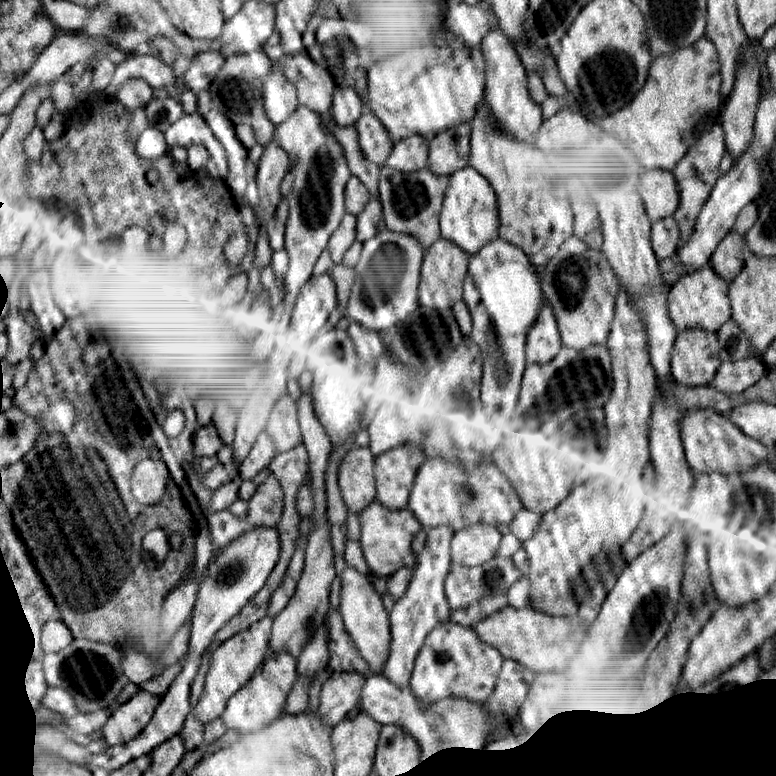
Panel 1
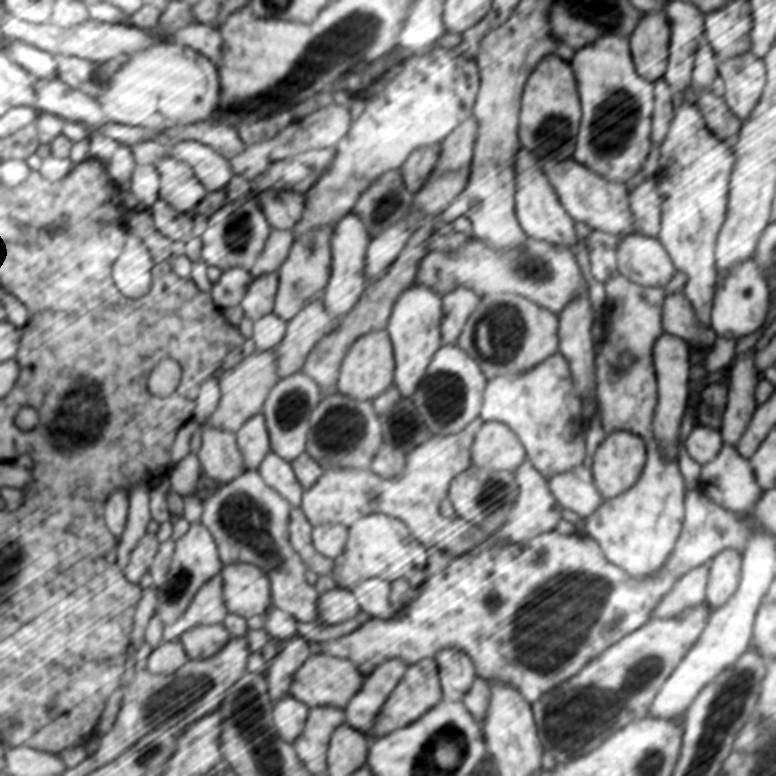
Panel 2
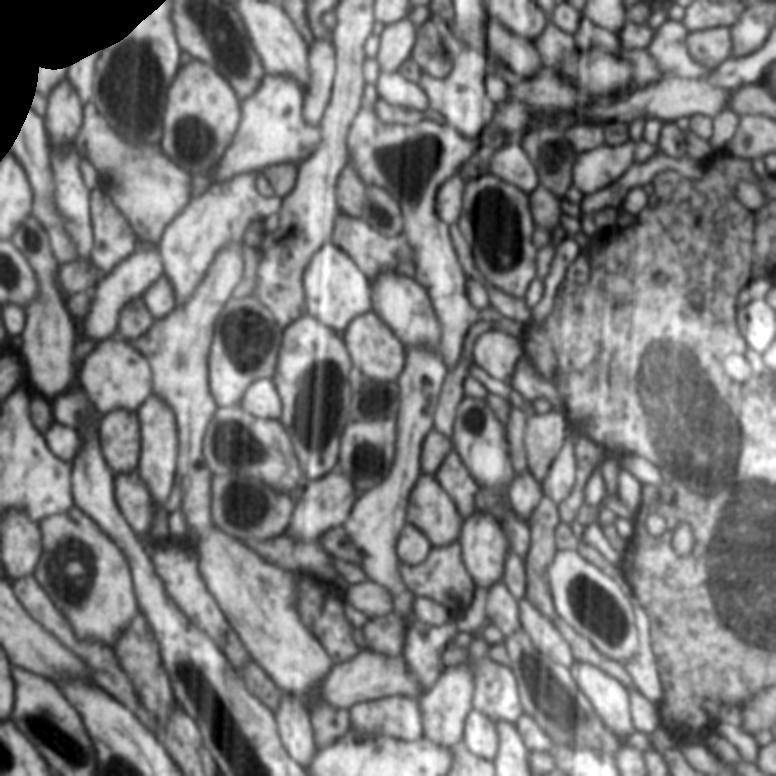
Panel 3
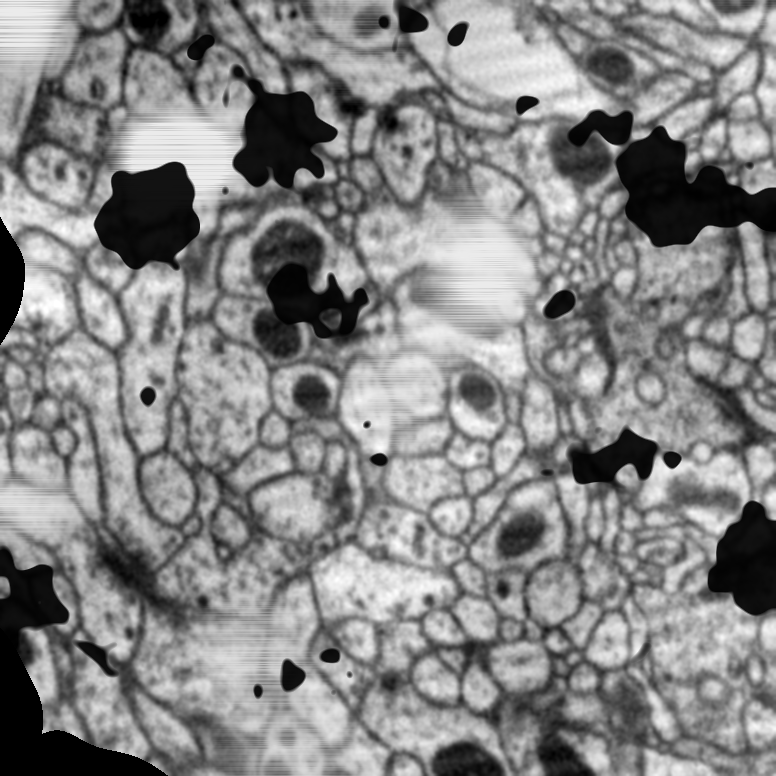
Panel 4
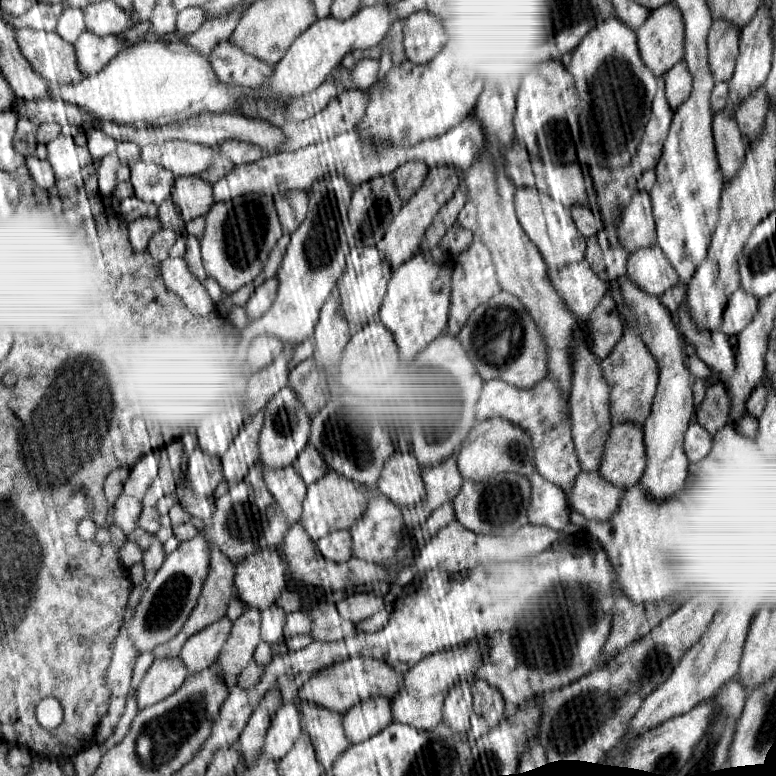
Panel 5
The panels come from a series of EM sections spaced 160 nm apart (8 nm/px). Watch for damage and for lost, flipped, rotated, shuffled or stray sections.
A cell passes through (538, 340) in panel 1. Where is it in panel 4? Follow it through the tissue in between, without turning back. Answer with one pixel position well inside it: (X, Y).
(223, 387)

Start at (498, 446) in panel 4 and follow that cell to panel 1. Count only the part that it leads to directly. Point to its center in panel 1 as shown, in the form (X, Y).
(393, 424)

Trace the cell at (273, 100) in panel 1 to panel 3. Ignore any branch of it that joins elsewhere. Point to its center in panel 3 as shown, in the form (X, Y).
(509, 164)

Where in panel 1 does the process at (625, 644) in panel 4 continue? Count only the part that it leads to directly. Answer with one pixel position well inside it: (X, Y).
(235, 662)

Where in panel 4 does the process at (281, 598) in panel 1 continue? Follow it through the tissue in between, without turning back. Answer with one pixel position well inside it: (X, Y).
(577, 630)

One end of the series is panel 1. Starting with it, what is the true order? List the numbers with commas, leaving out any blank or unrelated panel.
1, 3, 5, 2, 4

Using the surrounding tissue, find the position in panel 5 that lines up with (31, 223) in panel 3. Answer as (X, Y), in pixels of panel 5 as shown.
(716, 225)

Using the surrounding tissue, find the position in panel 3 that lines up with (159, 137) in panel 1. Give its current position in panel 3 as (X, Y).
(650, 193)

